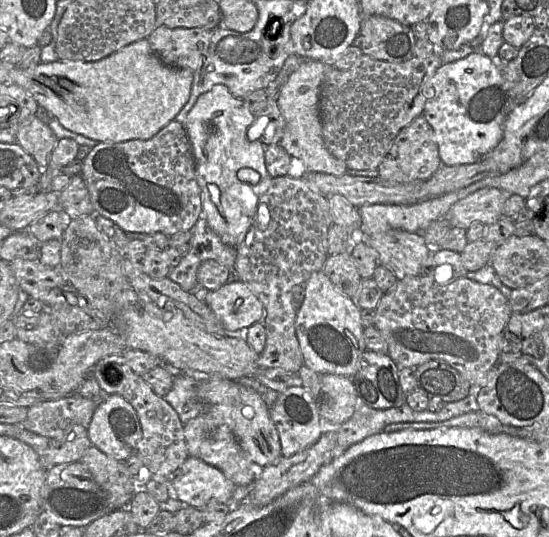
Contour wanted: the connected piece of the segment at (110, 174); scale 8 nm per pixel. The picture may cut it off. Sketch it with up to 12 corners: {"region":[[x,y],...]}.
{"region":[[185,127],[99,142],[81,175],[126,233],[190,231],[201,188]]}

